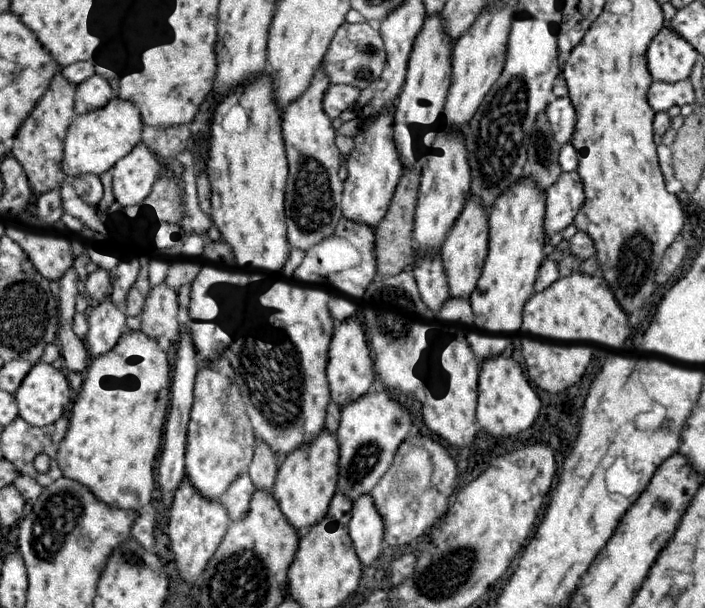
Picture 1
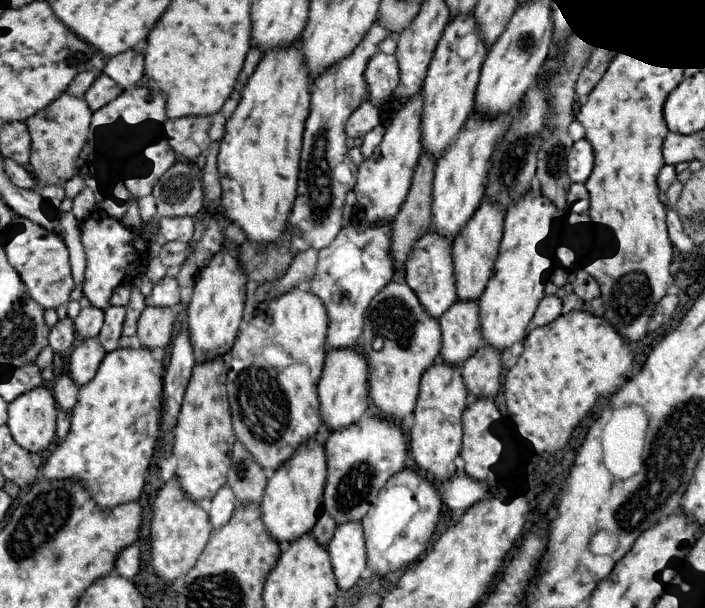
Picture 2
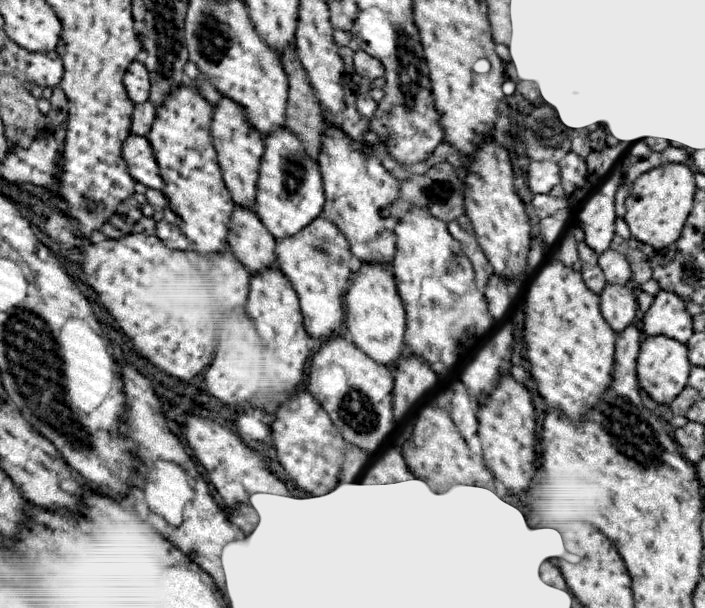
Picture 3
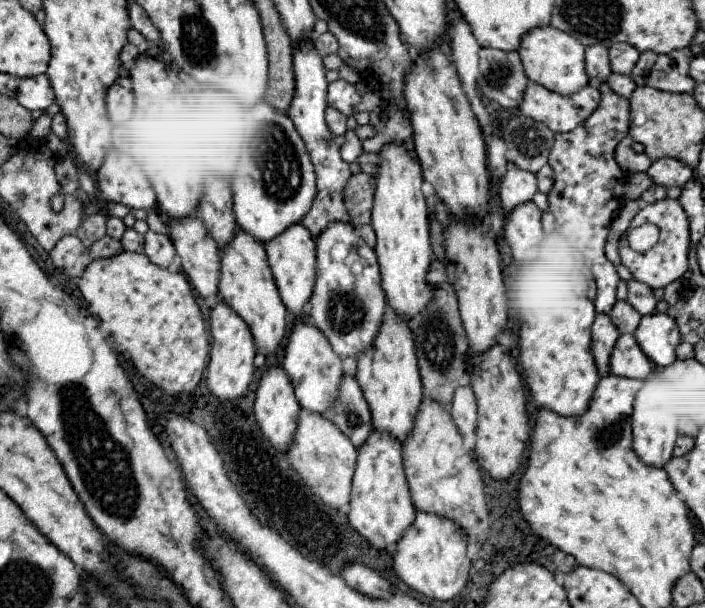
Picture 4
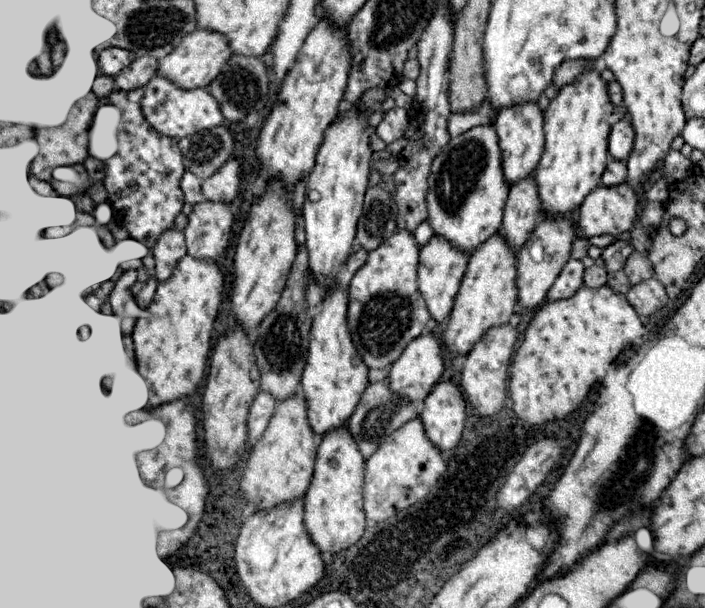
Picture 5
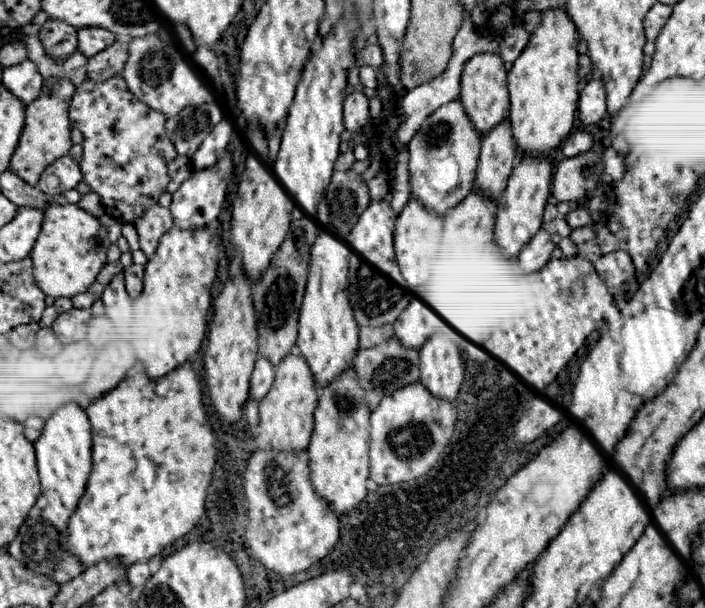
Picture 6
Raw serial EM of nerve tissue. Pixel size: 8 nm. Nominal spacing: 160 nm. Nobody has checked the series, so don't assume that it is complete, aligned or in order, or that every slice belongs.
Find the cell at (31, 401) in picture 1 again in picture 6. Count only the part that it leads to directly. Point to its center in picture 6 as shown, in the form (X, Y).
(62, 452)

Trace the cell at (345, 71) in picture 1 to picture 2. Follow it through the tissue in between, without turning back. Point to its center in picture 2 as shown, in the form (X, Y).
(382, 73)

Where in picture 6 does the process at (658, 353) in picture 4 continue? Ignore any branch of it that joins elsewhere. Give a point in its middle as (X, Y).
(70, 327)

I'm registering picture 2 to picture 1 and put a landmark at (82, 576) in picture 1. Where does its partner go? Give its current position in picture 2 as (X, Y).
(54, 590)

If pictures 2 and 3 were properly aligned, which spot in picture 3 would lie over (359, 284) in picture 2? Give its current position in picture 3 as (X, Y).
(363, 221)

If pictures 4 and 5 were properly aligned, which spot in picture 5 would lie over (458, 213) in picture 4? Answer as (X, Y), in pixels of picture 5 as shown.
(270, 229)

